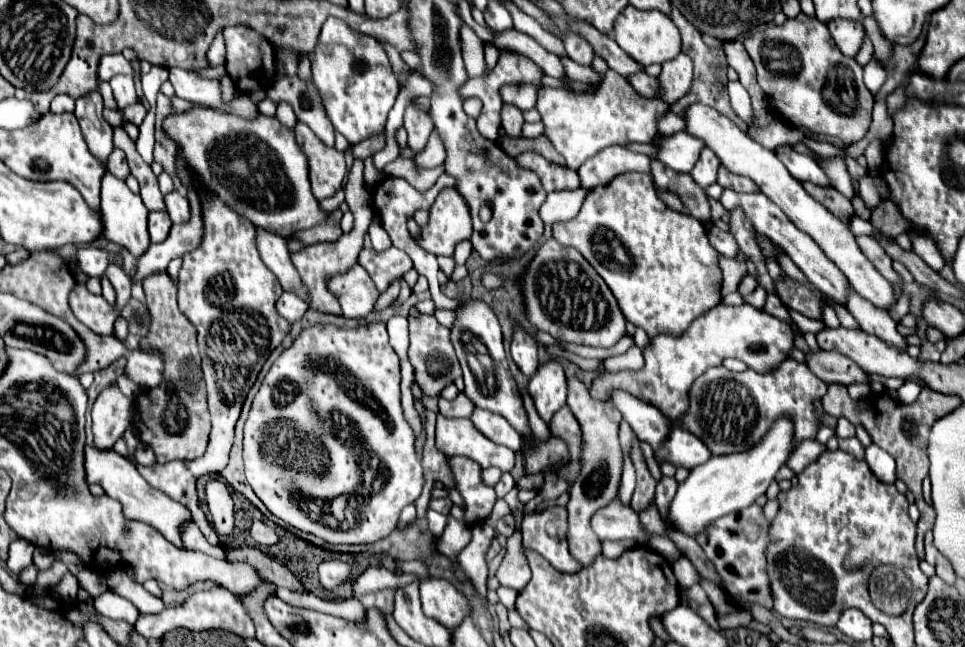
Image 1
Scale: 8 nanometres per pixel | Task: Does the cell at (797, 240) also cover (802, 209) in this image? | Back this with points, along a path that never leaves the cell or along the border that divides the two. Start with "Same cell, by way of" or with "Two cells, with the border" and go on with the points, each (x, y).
Two cells, with the border (766, 195), (785, 212), (785, 215), (801, 231), (804, 231), (815, 240), (815, 243), (819, 245), (831, 261)

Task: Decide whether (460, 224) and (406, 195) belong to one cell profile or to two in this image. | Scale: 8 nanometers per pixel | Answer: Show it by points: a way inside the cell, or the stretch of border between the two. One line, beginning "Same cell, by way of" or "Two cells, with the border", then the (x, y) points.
Two cells, with the border (429, 210), (431, 210), (431, 207), (435, 202), (435, 199), (444, 188), (454, 187)

